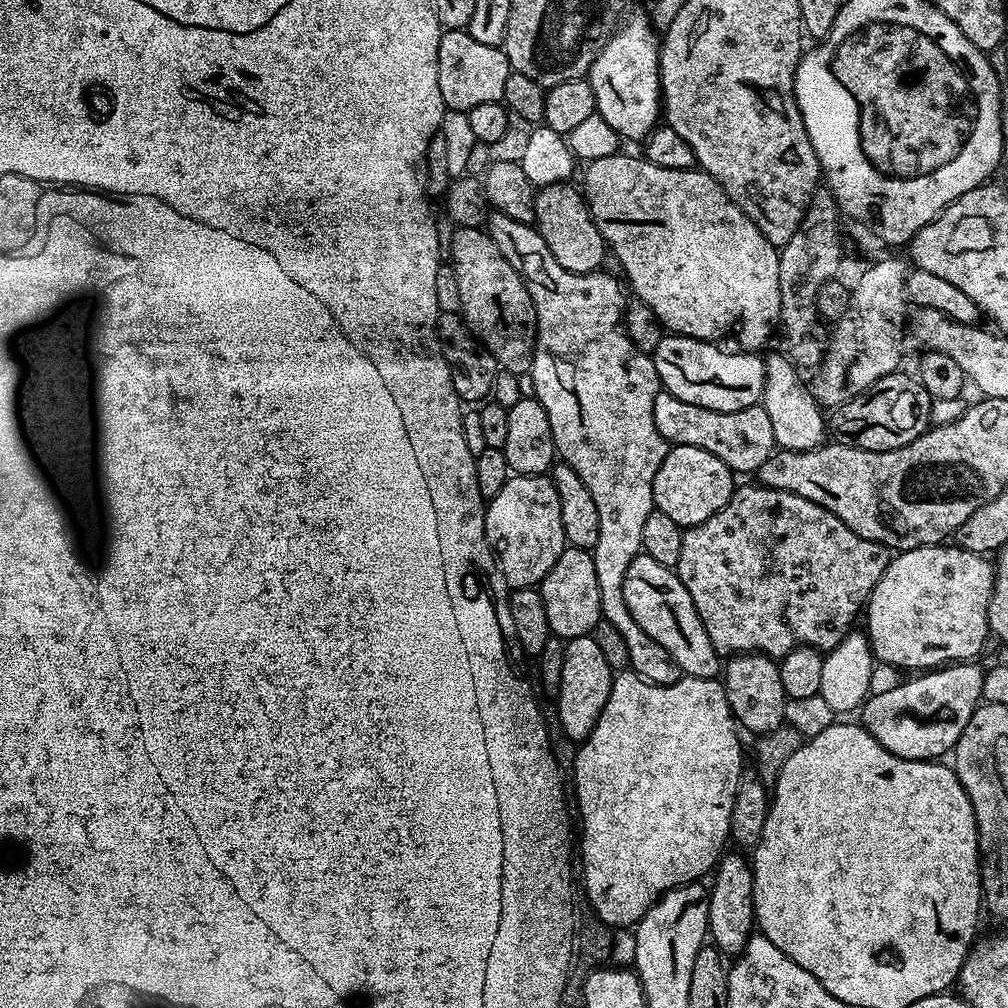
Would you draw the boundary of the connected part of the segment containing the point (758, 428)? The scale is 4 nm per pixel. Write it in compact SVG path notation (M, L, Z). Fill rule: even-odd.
M662 390L654 398L654 426L658 426L658 434L662 434L669 445L698 446L726 462L726 466L736 474L755 473L776 448L774 430L762 406L733 412L711 412L702 406L682 402L674 398L674 394Z

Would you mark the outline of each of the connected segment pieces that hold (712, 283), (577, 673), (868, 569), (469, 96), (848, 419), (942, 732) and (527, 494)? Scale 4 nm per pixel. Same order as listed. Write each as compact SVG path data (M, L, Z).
M615 154L606 158L587 161L584 172L582 191L588 201L592 217L596 219L598 230L604 236L604 243L614 255L620 259L632 288L636 291L635 299L639 303L650 306L665 329L681 336L692 336L695 340L719 341L719 336L732 332L740 324L740 336L744 339L743 347L748 350L760 350L772 332L772 323L780 320L780 283L778 282L778 266L780 254L778 248L764 237L763 230L751 219L743 208L725 192L723 186L703 170L670 170L660 164L652 164L646 158L622 156Z
M589 634L569 640L564 645L562 682L554 700L556 700L556 716L560 719L560 728L570 739L576 740L575 742L588 739L602 714L602 706L606 706L606 698L610 698L614 667L612 668L603 646L595 640L596 638L595 635Z
M753 482L753 484L746 485L745 488L737 487L726 502L726 506L722 506L722 510L718 510L718 514L706 518L706 522L702 522L698 526L683 529L681 550L674 571L683 586L686 586L686 590L690 592L698 618L702 620L702 626L705 627L706 633L710 636L710 642L715 646L717 652L720 654L763 652L766 656L783 658L790 649L799 644L821 650L829 650L838 646L850 632L848 623L855 618L859 608L861 611L865 607L878 578L884 572L886 563L884 555L886 556L884 545L876 544L873 540L867 540L854 534L854 530L850 530L837 516L830 514L830 510L826 510L798 494L766 488Z
M464 28L445 29L439 38L438 86L449 111L468 113L478 104L503 101L511 68L503 47L481 44Z
M897 370L884 375L865 391L833 409L828 418L831 441L855 449L874 450L875 453L900 449L927 431L931 423L933 400L917 377Z
M952 662L935 670L916 674L913 680L905 679L894 690L887 694L869 695L862 705L864 720L862 727L868 735L874 737L876 743L881 744L890 754L907 760L935 761L943 752L951 753L955 749L962 730L970 722L984 695L985 669L979 668L976 662Z
M509 475L509 480L496 492L496 497L487 501L484 509L486 518L486 538L496 556L496 563L500 565L504 581L509 589L532 588L535 589L546 578L550 566L558 562L563 554L566 541L562 528L562 516L559 513L558 490L547 475L524 476Z

